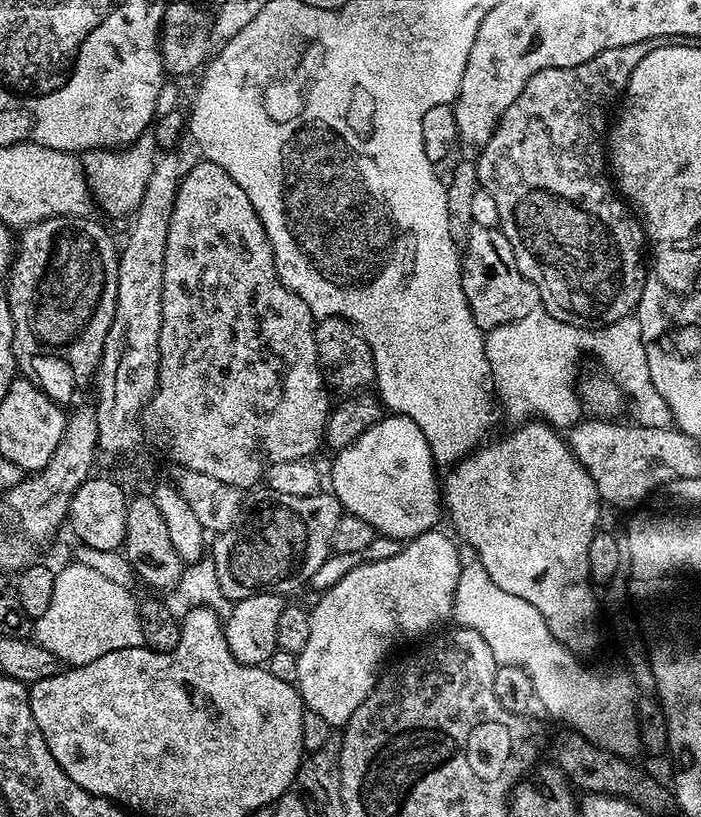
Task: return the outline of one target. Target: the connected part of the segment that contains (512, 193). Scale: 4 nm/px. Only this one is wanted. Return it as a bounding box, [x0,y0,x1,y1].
[476,36,669,328]

